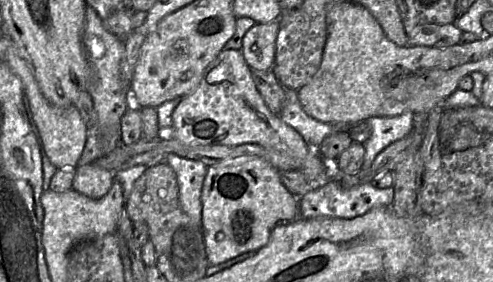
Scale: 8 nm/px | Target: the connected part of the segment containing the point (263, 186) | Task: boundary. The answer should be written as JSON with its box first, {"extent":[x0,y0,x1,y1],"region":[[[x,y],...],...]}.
{"extent":[202,155,299,266],"region":[[[241,155],[232,158],[226,158],[218,163],[208,166],[206,177],[202,188],[202,232],[205,242],[207,259],[210,266],[218,265],[235,257],[248,252],[256,252],[265,247],[270,239],[273,229],[280,223],[286,223],[299,217],[299,199],[293,195],[281,182],[279,170],[272,166],[268,161],[255,155]]]}

